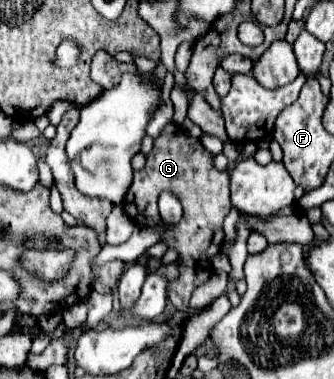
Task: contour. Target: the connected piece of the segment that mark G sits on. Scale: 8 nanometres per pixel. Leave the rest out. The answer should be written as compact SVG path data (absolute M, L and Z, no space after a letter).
M168 123L162 135L154 141L154 149L148 155L146 167L142 171L134 171L134 181L124 199L124 209L128 217L136 225L154 227L154 223L160 221L156 201L162 191L176 193L184 207L180 223L170 227L170 231L164 235L164 241L170 245L170 249L176 249L180 253L180 277L178 281L170 283L168 299L178 311L188 313L186 315L188 321L190 317L206 311L206 309L190 309L188 301L192 291L212 277L210 259L220 253L224 241L222 223L230 211L230 177L226 171L214 169L212 153L204 149L200 139L190 137L178 125Z

